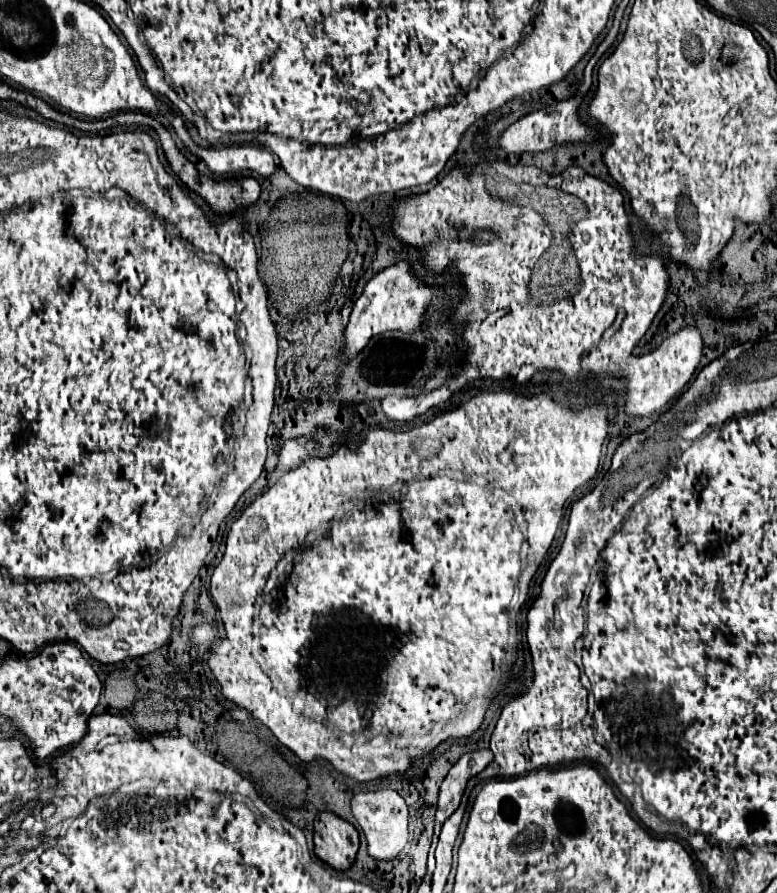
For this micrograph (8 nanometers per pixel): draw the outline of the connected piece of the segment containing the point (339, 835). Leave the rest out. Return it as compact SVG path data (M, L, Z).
M319 813L315 819L315 855L337 871L353 865L359 849L355 827L335 813Z

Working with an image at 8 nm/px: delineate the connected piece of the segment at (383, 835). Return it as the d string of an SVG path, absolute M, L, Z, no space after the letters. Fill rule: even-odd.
M393 789L379 791L359 791L351 799L351 809L355 821L361 825L367 837L367 851L377 861L393 861L409 843L407 833L407 805L403 797Z

